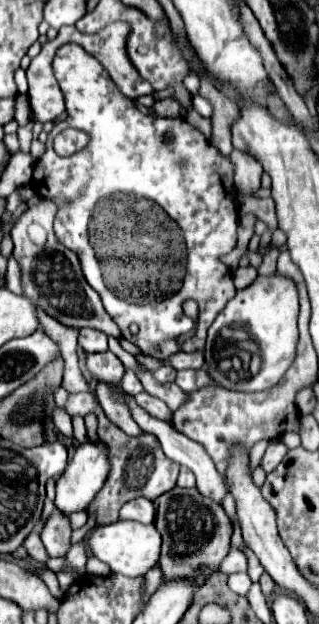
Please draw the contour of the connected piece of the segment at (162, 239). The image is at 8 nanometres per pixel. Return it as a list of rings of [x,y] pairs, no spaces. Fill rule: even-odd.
[[[65,44],[57,50],[55,54],[55,60],[53,60],[53,70],[55,70],[55,78],[61,86],[61,92],[65,96],[65,104],[67,104],[67,112],[69,112],[69,118],[61,124],[57,124],[51,132],[49,132],[49,138],[47,138],[47,150],[45,154],[35,162],[35,170],[33,170],[33,182],[35,184],[33,188],[37,188],[35,192],[41,196],[41,198],[49,198],[57,204],[59,212],[55,216],[55,236],[57,240],[73,250],[77,256],[79,256],[79,262],[81,262],[81,270],[83,270],[83,276],[85,280],[89,282],[89,286],[93,290],[97,290],[97,294],[101,296],[103,300],[103,306],[107,310],[107,314],[115,320],[115,324],[121,328],[123,336],[137,344],[141,348],[143,354],[147,356],[155,356],[155,358],[167,358],[171,356],[173,352],[193,352],[193,350],[199,350],[205,346],[205,338],[207,338],[207,328],[211,326],[211,322],[215,320],[215,316],[225,308],[225,302],[229,302],[229,298],[233,298],[235,294],[235,286],[233,286],[233,280],[231,280],[231,272],[225,264],[225,256],[235,248],[237,244],[237,204],[235,204],[235,186],[233,186],[233,164],[227,156],[221,156],[221,152],[197,130],[193,128],[187,120],[183,118],[161,118],[161,116],[155,116],[155,114],[141,114],[133,100],[125,98],[115,82],[111,80],[109,72],[91,56],[87,54],[81,46],[77,44]],[[63,128],[77,128],[77,130],[83,130],[89,134],[89,144],[79,150],[77,154],[73,156],[67,156],[67,158],[61,158],[55,154],[53,150],[53,138],[63,132]],[[165,134],[171,134],[171,138],[165,142]],[[217,166],[229,166],[229,172],[227,176],[221,174],[217,170]],[[185,300],[195,300],[199,302],[199,318],[197,320],[191,320],[183,314],[183,308],[181,304]],[[185,334],[185,340],[179,342],[179,336]]]

